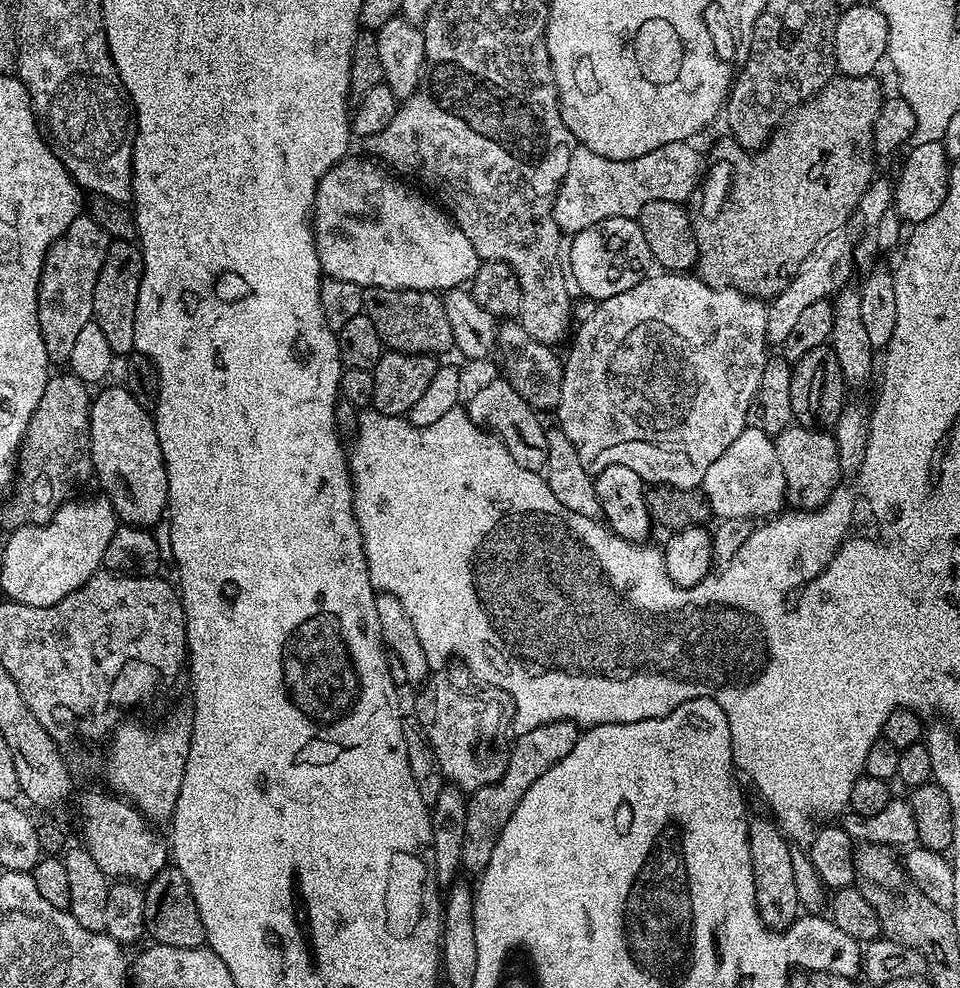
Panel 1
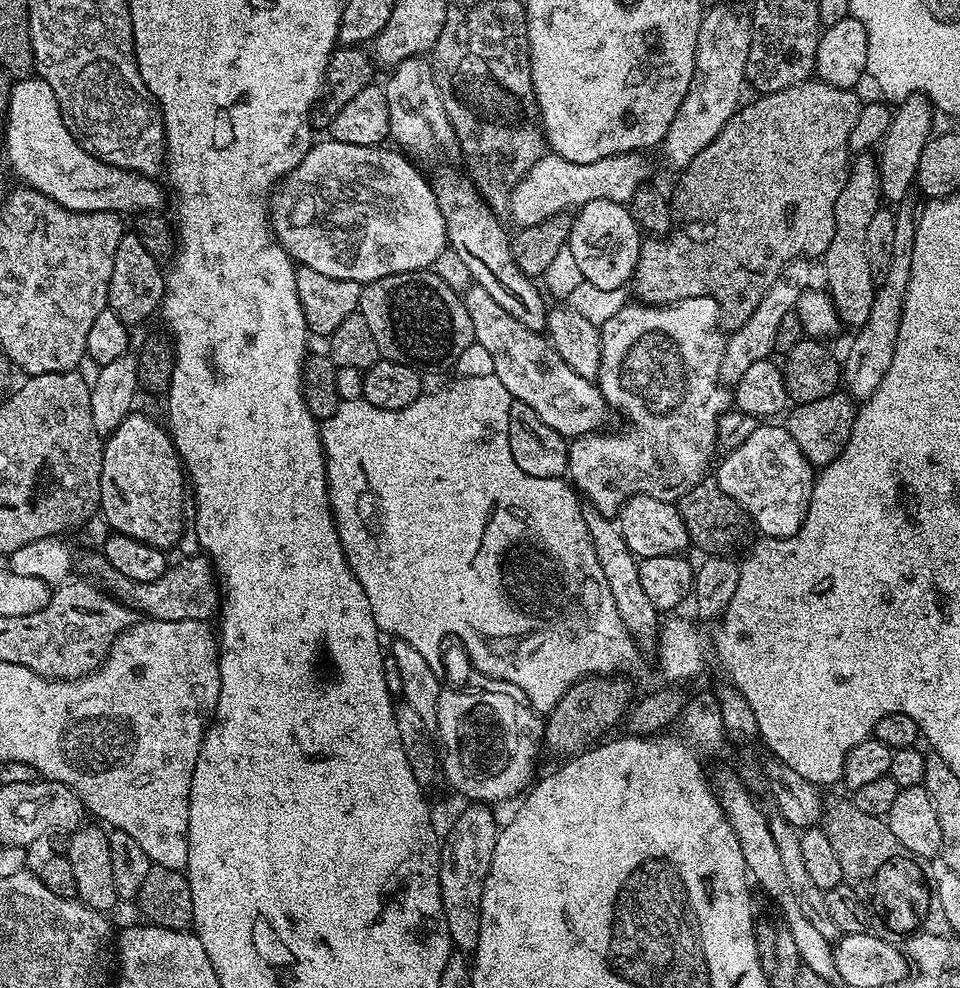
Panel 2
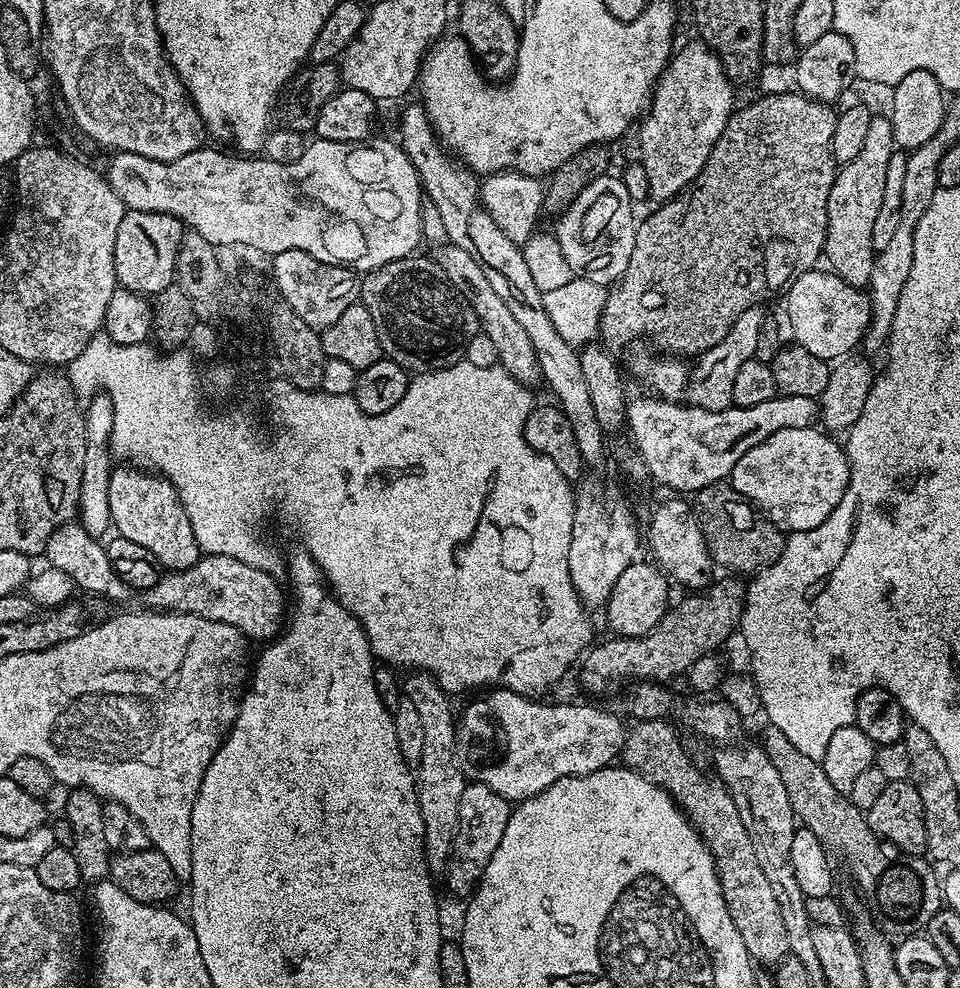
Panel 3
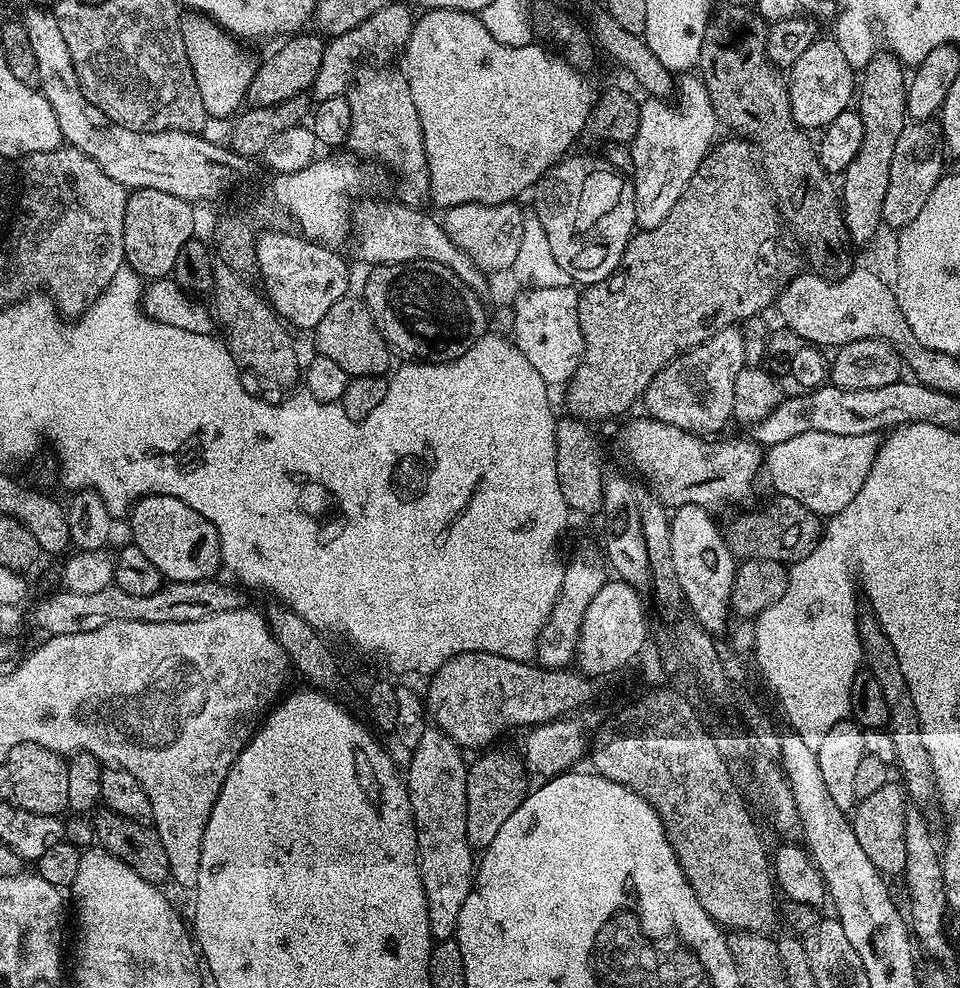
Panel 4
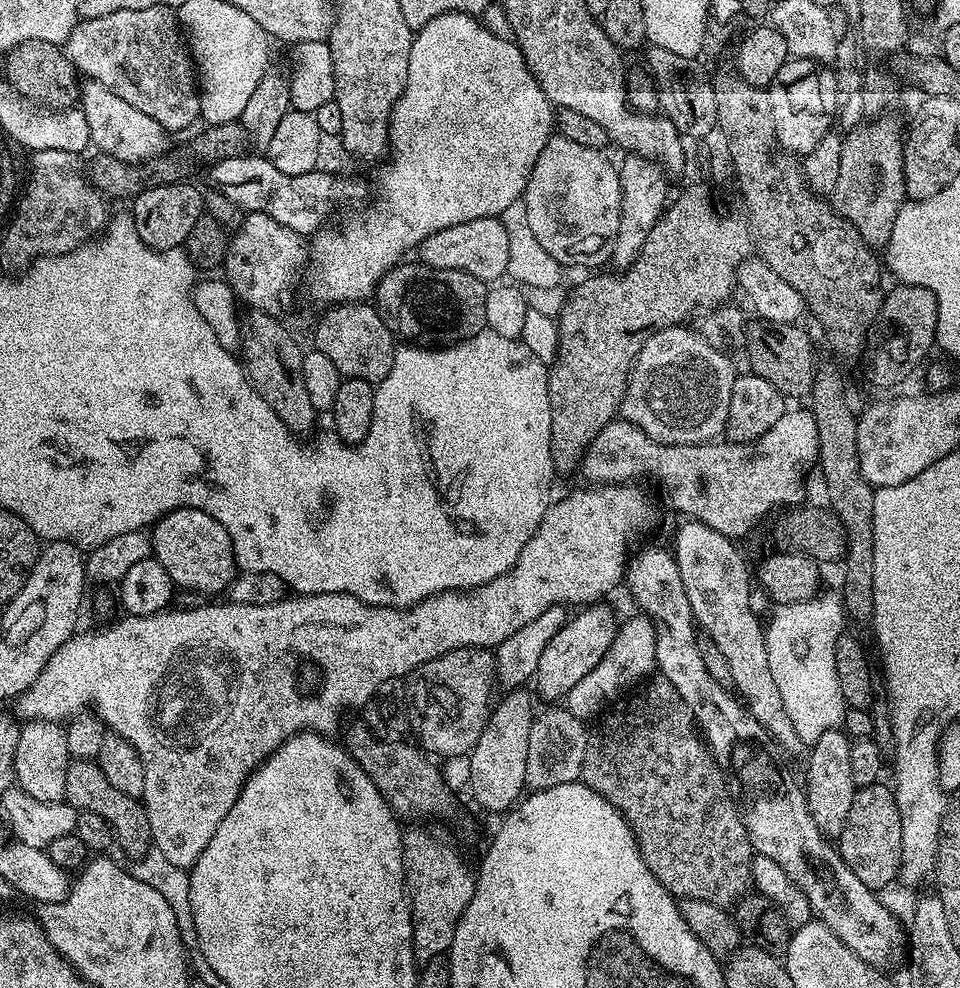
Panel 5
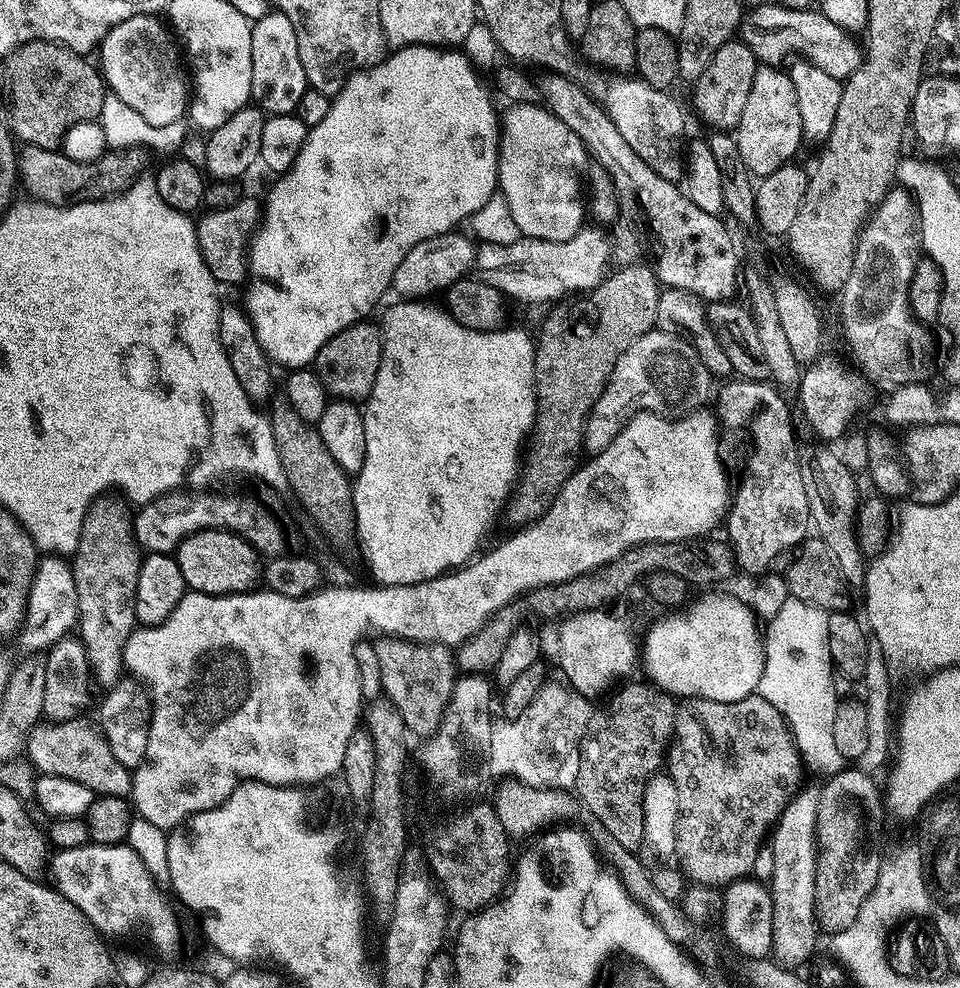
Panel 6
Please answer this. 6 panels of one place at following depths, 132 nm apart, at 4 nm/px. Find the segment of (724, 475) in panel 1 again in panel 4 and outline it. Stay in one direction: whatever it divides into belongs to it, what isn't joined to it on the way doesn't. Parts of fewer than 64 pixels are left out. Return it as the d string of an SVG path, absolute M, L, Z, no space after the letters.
M825 432L798 434L786 442L771 445L766 452L766 474L780 496L802 502L815 515L831 517L848 505L862 490L862 482L872 469L876 457L876 436L843 436Z

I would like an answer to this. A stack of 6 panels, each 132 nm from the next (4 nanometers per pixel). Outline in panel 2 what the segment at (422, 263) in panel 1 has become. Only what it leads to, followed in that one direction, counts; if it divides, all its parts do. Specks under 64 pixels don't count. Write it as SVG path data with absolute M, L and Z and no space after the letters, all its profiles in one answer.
M324 138L321 144L320 141L313 143L306 158L302 158L302 162L297 168L280 181L278 190L273 191L270 197L270 223L277 241L297 265L310 270L318 270L318 274L327 274L329 278L353 280L362 286L369 284L372 280L386 278L386 274L402 274L403 272L431 269L438 254L442 254L442 250L448 247L446 222L442 218L442 210L438 206L438 198L434 194L429 177L403 151L395 151L391 152L388 146L350 146L350 142L338 142L331 138Z

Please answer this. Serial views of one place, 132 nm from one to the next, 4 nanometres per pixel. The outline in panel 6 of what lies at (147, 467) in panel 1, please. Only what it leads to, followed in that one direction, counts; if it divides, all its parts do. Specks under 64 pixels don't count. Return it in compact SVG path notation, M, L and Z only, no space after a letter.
M210 528L187 536L174 555L185 585L194 592L234 596L238 592L253 591L262 576L262 560L256 549L243 536L227 530Z

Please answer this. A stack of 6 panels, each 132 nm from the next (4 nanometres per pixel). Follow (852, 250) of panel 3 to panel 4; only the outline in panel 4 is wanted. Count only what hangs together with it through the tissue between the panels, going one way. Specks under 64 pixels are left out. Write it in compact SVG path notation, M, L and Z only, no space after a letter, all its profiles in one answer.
M880 50L873 55L858 76L858 111L862 118L862 150L858 158L842 174L838 195L844 214L844 231L847 239L856 244L868 244L882 228L884 215L882 202L886 186L890 186L890 158L894 158L894 145L902 134L907 115L907 90L905 69L891 51Z

